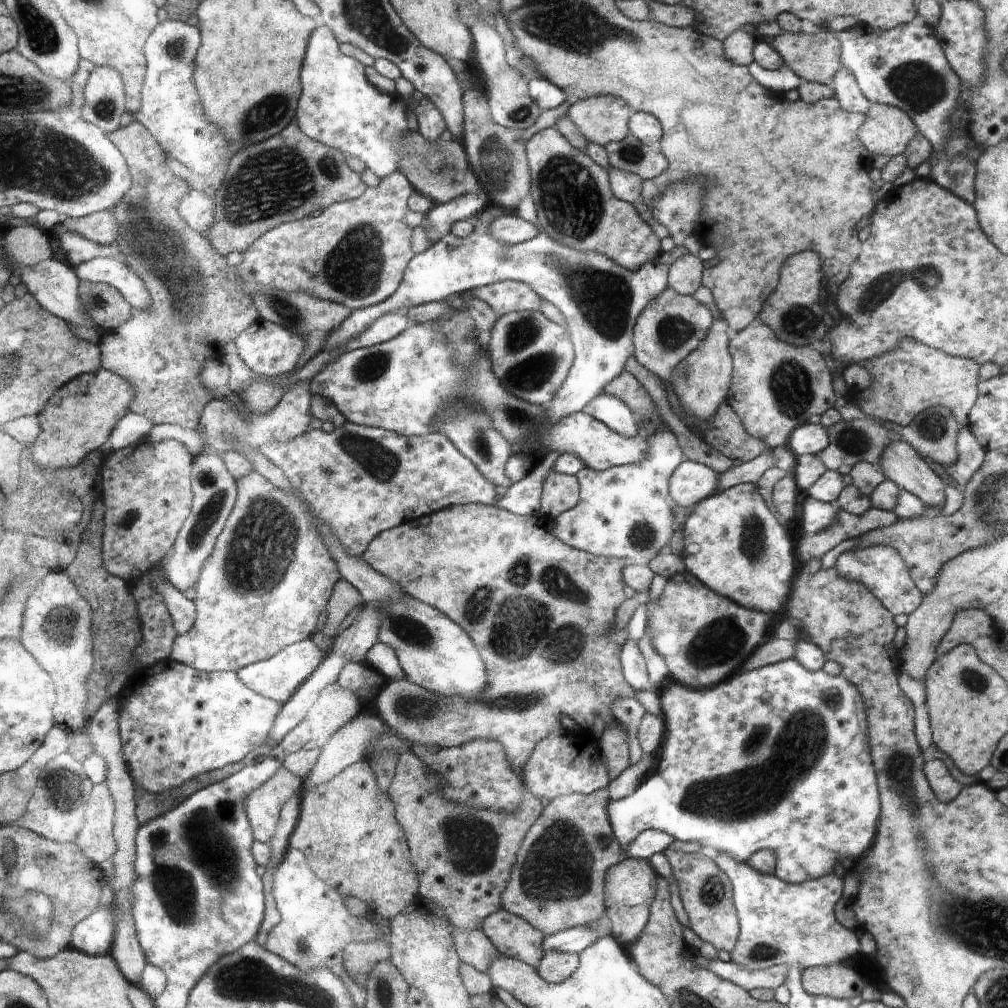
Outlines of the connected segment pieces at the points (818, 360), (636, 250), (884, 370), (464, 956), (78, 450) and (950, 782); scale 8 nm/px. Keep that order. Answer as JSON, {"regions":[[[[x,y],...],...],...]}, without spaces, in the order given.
{"regions":[[[[757,320],[737,332],[734,342],[729,342],[729,350],[734,350],[734,390],[730,390],[725,402],[737,411],[745,429],[762,439],[770,450],[788,442],[790,434],[799,427],[798,420],[802,426],[810,416],[834,407],[838,394],[832,384],[833,376],[822,354],[812,345],[787,343]]],[[[554,126],[537,132],[525,144],[525,154],[531,176],[532,200],[536,204],[536,224],[540,231],[549,234],[553,239],[562,238],[562,243],[581,251],[599,252],[614,259],[620,266],[636,270],[646,262],[658,262],[660,240],[654,236],[650,226],[640,218],[633,204],[616,200],[609,183],[607,170],[592,161],[584,149],[578,150],[569,139]]],[[[903,338],[899,341],[898,348],[890,352],[886,351],[879,357],[874,357],[870,361],[865,361],[860,365],[865,366],[868,372],[874,374],[874,382],[870,386],[870,390],[866,392],[858,392],[858,396],[870,402],[876,402],[878,406],[864,406],[866,414],[872,416],[880,416],[881,419],[906,426],[916,420],[918,416],[930,407],[940,405],[948,407],[957,418],[962,427],[966,426],[969,420],[970,409],[977,402],[978,390],[977,385],[980,384],[980,366],[974,359],[964,357],[955,357],[947,355],[944,351],[926,346],[926,343],[914,341],[911,338]]],[[[453,927],[452,935],[453,942],[460,952],[461,962],[472,965],[476,970],[487,974],[490,959],[498,952],[492,941],[484,935],[484,931]]],[[[102,368],[96,374],[84,374],[82,378],[76,378],[74,382],[70,382],[70,386],[66,385],[61,389],[58,396],[53,398],[52,404],[46,406],[46,414],[42,414],[44,434],[34,446],[36,452],[42,452],[36,454],[38,462],[54,468],[80,464],[88,454],[100,450],[110,442],[110,436],[114,434],[118,422],[130,414],[130,404],[134,402],[134,398],[136,390],[132,388],[132,384],[124,376],[110,370]]],[[[934,759],[925,762],[925,777],[930,782],[934,794],[943,803],[953,801],[964,788],[952,775],[947,759]]]]}

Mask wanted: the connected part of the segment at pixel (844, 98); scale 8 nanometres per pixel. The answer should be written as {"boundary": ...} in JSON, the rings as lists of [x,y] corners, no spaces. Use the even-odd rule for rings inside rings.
{"boundary":[[[841,67],[830,86],[842,108],[850,113],[862,113],[871,107],[871,103],[860,90],[856,77],[846,67]]]}

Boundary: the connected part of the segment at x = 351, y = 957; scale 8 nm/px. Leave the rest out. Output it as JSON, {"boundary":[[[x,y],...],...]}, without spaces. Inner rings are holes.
{"boundary":[[[380,938],[369,943],[353,943],[345,950],[344,965],[355,981],[363,987],[373,970],[374,962],[388,961],[392,952],[388,942]]]}

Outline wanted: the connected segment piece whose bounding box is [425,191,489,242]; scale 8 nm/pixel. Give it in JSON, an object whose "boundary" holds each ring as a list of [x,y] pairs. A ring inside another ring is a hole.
{"boundary":[[[484,192],[478,194],[463,194],[453,198],[444,204],[436,205],[428,214],[432,224],[432,230],[425,233],[433,240],[435,236],[442,238],[449,233],[450,227],[456,221],[470,221],[480,216],[483,209],[488,205],[487,196]]]}

